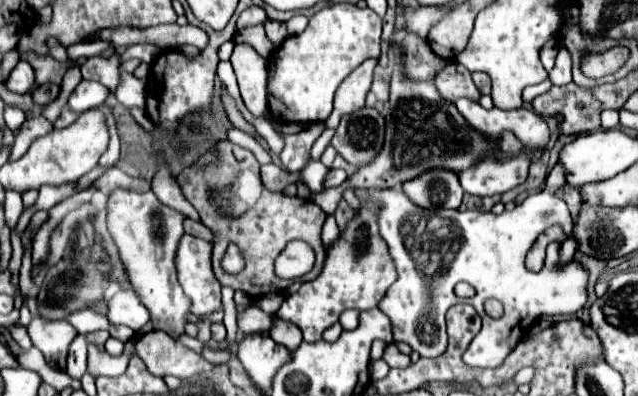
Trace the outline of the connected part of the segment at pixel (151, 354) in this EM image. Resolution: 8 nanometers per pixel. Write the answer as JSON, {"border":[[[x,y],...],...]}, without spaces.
{"border":[[[163,331],[143,333],[135,341],[135,353],[145,361],[147,369],[159,377],[175,375],[179,379],[187,379],[213,367],[199,353],[187,349],[185,345],[177,345]]]}

